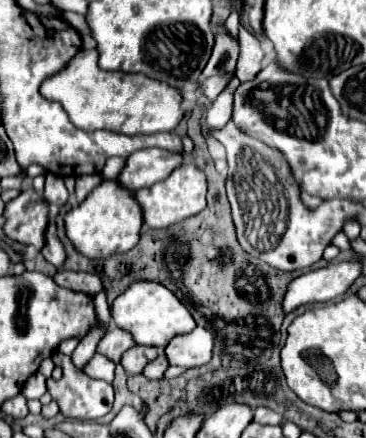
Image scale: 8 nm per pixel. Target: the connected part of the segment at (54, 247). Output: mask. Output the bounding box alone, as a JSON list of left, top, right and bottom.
[41,222,67,270]

